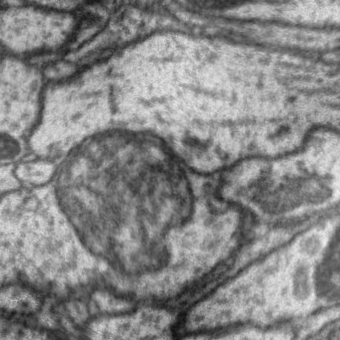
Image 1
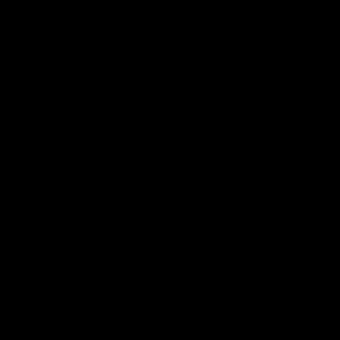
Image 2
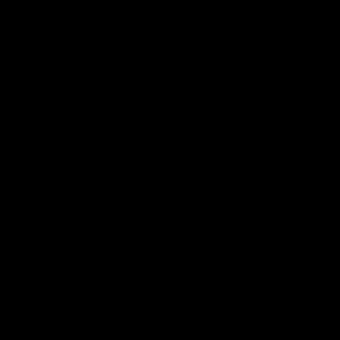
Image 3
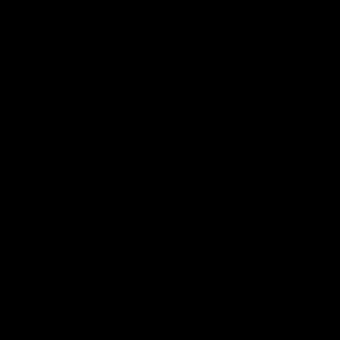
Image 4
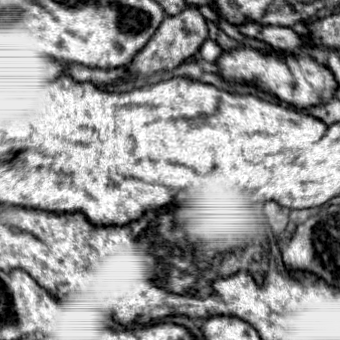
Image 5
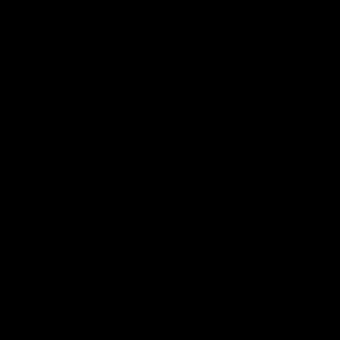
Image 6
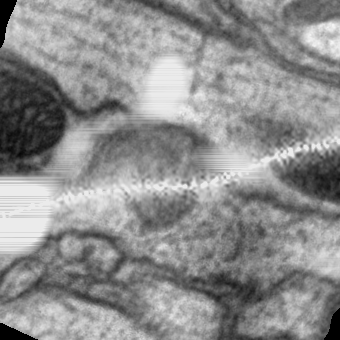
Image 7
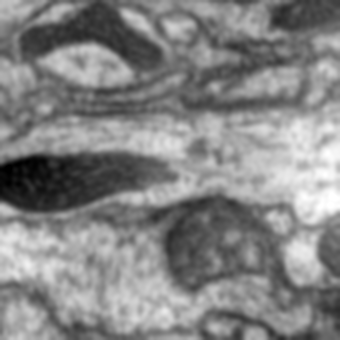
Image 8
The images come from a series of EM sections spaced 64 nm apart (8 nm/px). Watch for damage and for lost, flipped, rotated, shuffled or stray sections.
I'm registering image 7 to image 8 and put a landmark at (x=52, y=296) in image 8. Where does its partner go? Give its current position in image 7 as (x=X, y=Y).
(x=285, y=275)

